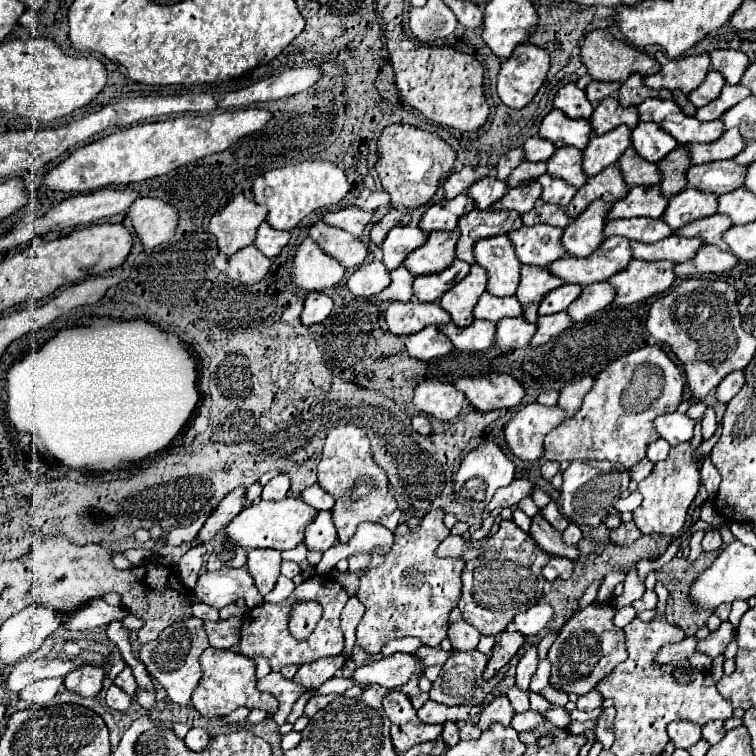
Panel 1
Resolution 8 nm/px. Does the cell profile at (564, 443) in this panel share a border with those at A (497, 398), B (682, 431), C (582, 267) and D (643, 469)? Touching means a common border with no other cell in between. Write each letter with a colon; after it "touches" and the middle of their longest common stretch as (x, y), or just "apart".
A: apart
B: touches (655, 418)
C: apart
D: touches (636, 462)

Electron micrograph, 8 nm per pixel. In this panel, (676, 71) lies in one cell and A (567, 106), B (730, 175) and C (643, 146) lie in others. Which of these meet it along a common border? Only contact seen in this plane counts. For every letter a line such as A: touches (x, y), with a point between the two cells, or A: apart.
A: apart
B: apart
C: apart

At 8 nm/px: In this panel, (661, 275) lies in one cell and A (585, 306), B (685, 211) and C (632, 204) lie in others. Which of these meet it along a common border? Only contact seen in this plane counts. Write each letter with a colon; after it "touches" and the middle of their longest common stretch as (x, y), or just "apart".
A: touches (614, 290)
B: apart
C: apart

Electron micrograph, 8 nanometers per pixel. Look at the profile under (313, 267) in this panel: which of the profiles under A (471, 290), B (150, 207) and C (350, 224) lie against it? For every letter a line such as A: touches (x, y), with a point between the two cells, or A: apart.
A: apart
B: apart
C: apart

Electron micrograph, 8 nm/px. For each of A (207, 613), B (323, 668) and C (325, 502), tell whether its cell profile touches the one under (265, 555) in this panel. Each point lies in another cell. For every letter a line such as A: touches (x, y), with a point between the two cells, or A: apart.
A: apart
B: apart
C: apart

